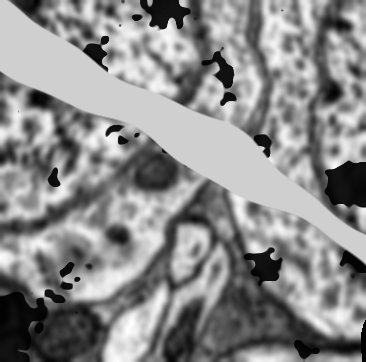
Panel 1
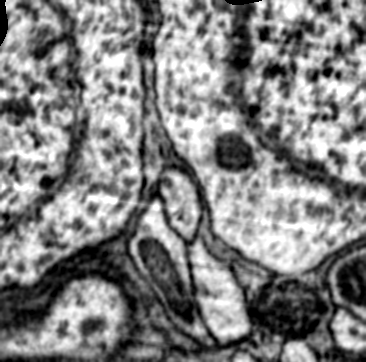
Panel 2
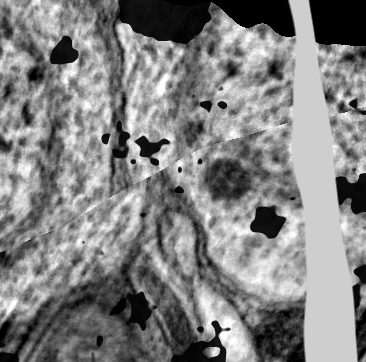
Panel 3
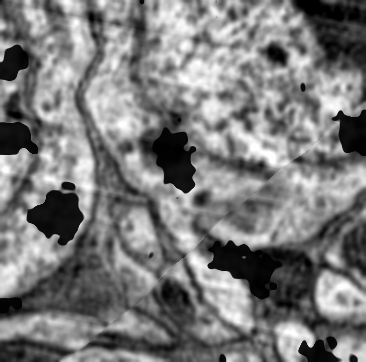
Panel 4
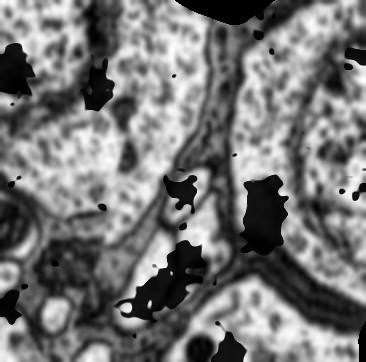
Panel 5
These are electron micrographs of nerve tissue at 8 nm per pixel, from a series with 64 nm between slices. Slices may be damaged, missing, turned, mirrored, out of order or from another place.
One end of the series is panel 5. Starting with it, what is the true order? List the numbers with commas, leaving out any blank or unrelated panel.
5, 2, 3, 1, 4

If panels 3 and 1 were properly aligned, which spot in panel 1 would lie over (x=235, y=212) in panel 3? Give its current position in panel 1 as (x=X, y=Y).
(x=139, y=201)

